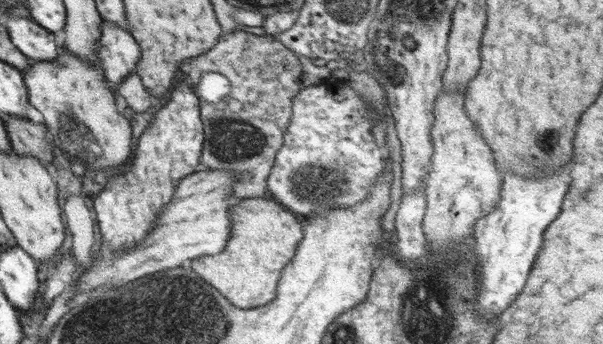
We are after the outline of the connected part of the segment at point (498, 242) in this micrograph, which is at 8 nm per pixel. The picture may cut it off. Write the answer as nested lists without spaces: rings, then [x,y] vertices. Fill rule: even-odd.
[[[558,169],[544,179],[528,179],[522,175],[504,175],[500,203],[496,211],[480,219],[474,229],[476,253],[480,263],[480,291],[475,310],[482,318],[493,320],[516,299],[522,291],[534,259],[542,247],[544,229],[558,217],[562,199],[570,185],[570,169]]]

